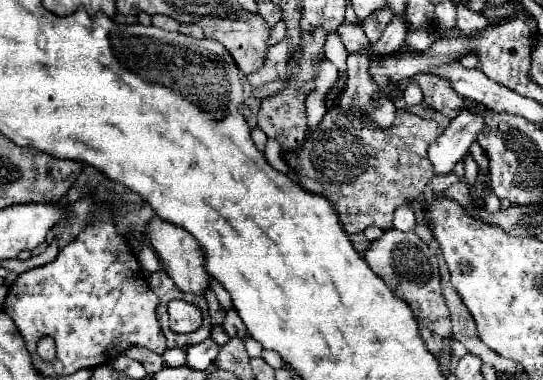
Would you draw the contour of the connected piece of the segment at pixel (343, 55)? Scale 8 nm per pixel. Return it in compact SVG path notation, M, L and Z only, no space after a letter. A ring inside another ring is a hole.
M329 35L327 41L325 41L325 57L337 67L339 71L339 77L345 77L347 75L347 53L345 45L341 45L341 37L337 35Z

